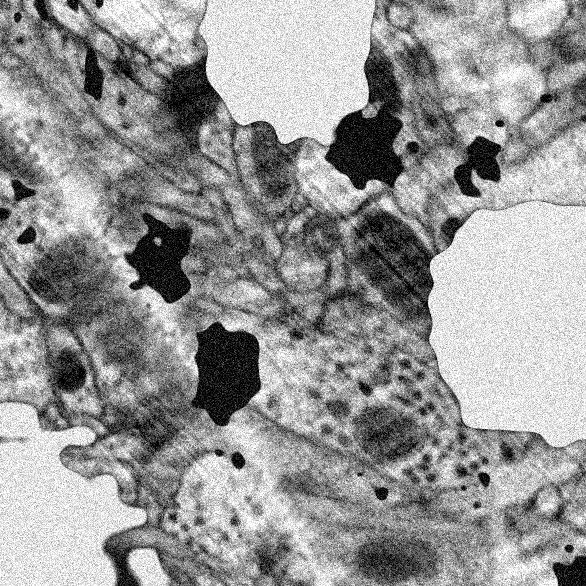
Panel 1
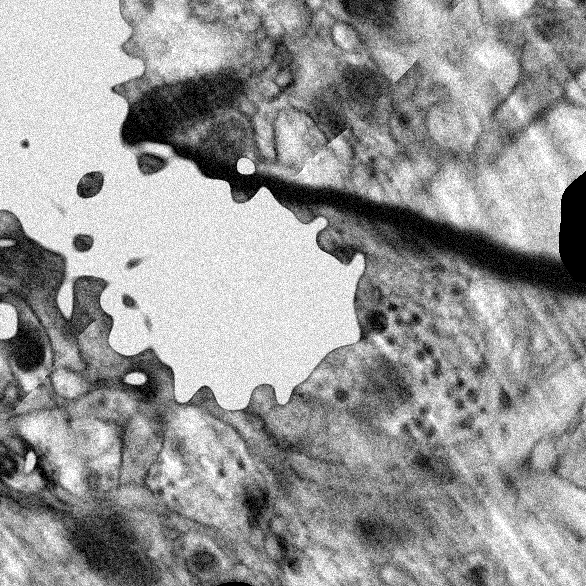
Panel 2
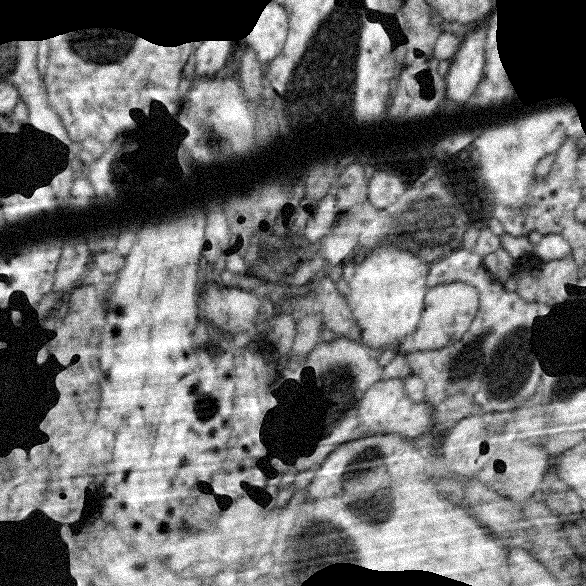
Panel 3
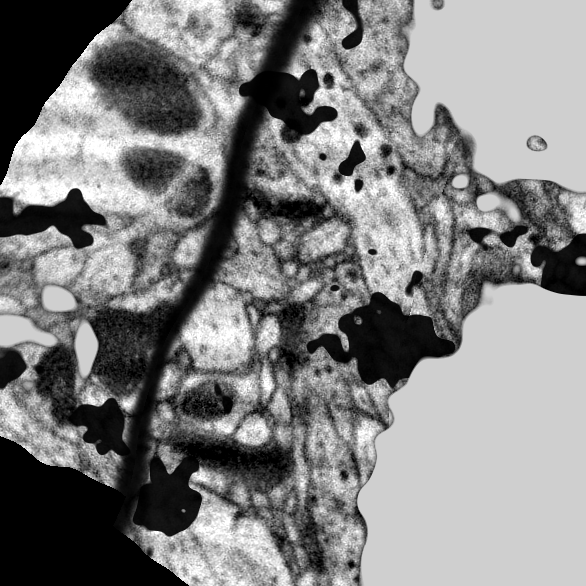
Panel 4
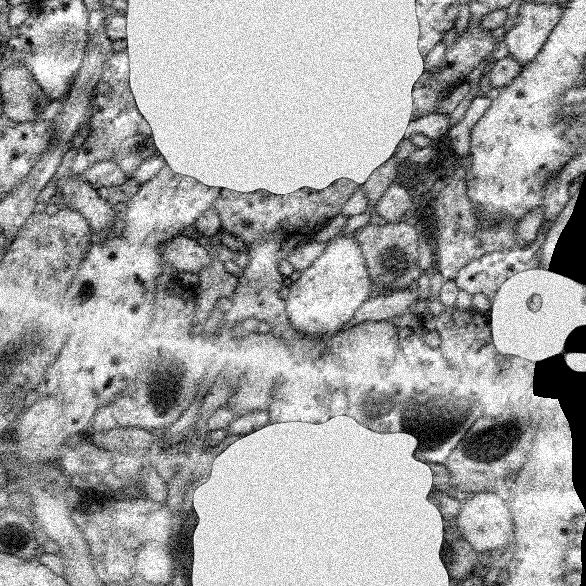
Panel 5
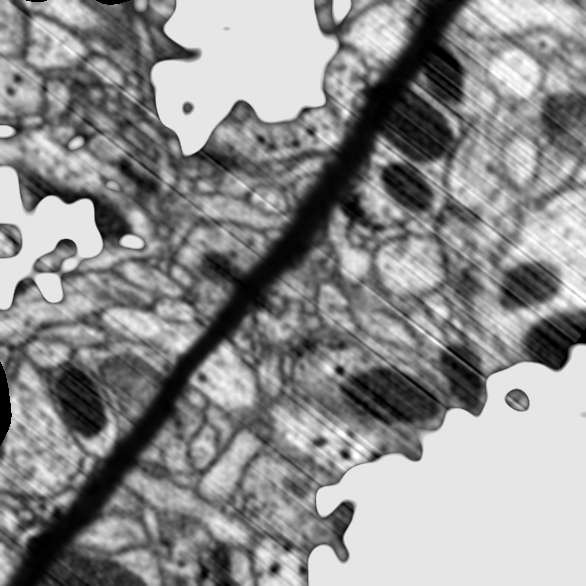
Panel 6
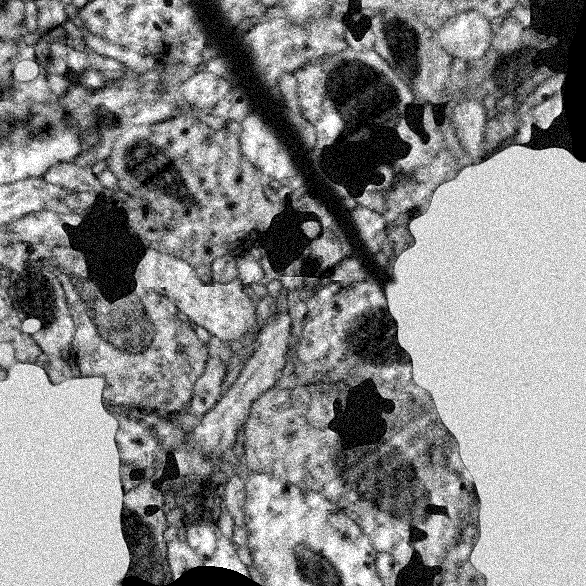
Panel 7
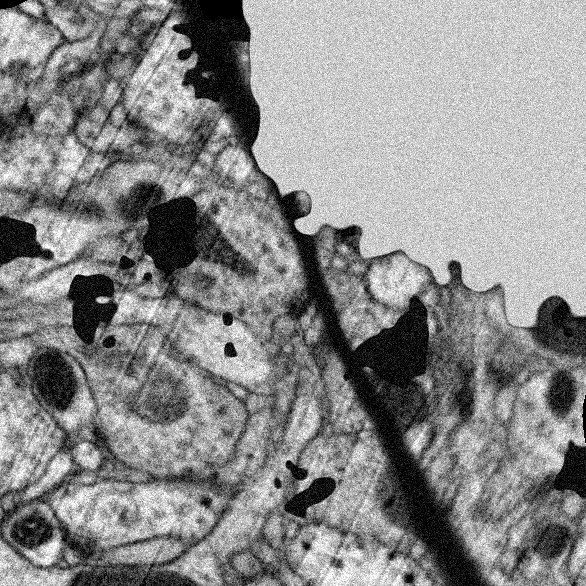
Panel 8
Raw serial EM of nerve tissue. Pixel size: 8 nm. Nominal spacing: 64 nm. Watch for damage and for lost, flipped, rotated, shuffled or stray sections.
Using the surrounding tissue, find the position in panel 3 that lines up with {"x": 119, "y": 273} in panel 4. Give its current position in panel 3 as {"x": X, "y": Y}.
{"x": 463, "y": 441}

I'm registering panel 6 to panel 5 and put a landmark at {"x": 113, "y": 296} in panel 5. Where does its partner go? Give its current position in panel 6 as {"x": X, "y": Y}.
{"x": 316, "y": 426}

